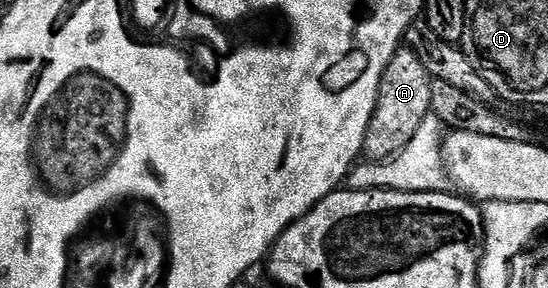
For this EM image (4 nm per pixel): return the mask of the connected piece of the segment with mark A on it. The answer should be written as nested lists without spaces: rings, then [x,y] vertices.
[[[400,48],[392,56],[384,76],[380,80],[380,92],[368,132],[364,136],[362,149],[370,160],[389,160],[399,154],[420,132],[420,124],[431,117],[430,101],[432,100],[431,77],[420,62],[420,56],[408,48]]]

